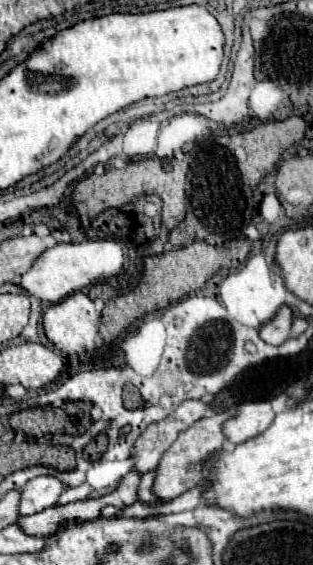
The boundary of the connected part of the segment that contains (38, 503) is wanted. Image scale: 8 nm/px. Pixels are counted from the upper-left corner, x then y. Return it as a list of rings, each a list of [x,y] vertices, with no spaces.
[[[50,475],[36,477],[20,491],[20,515],[34,515],[52,507],[66,487]]]

